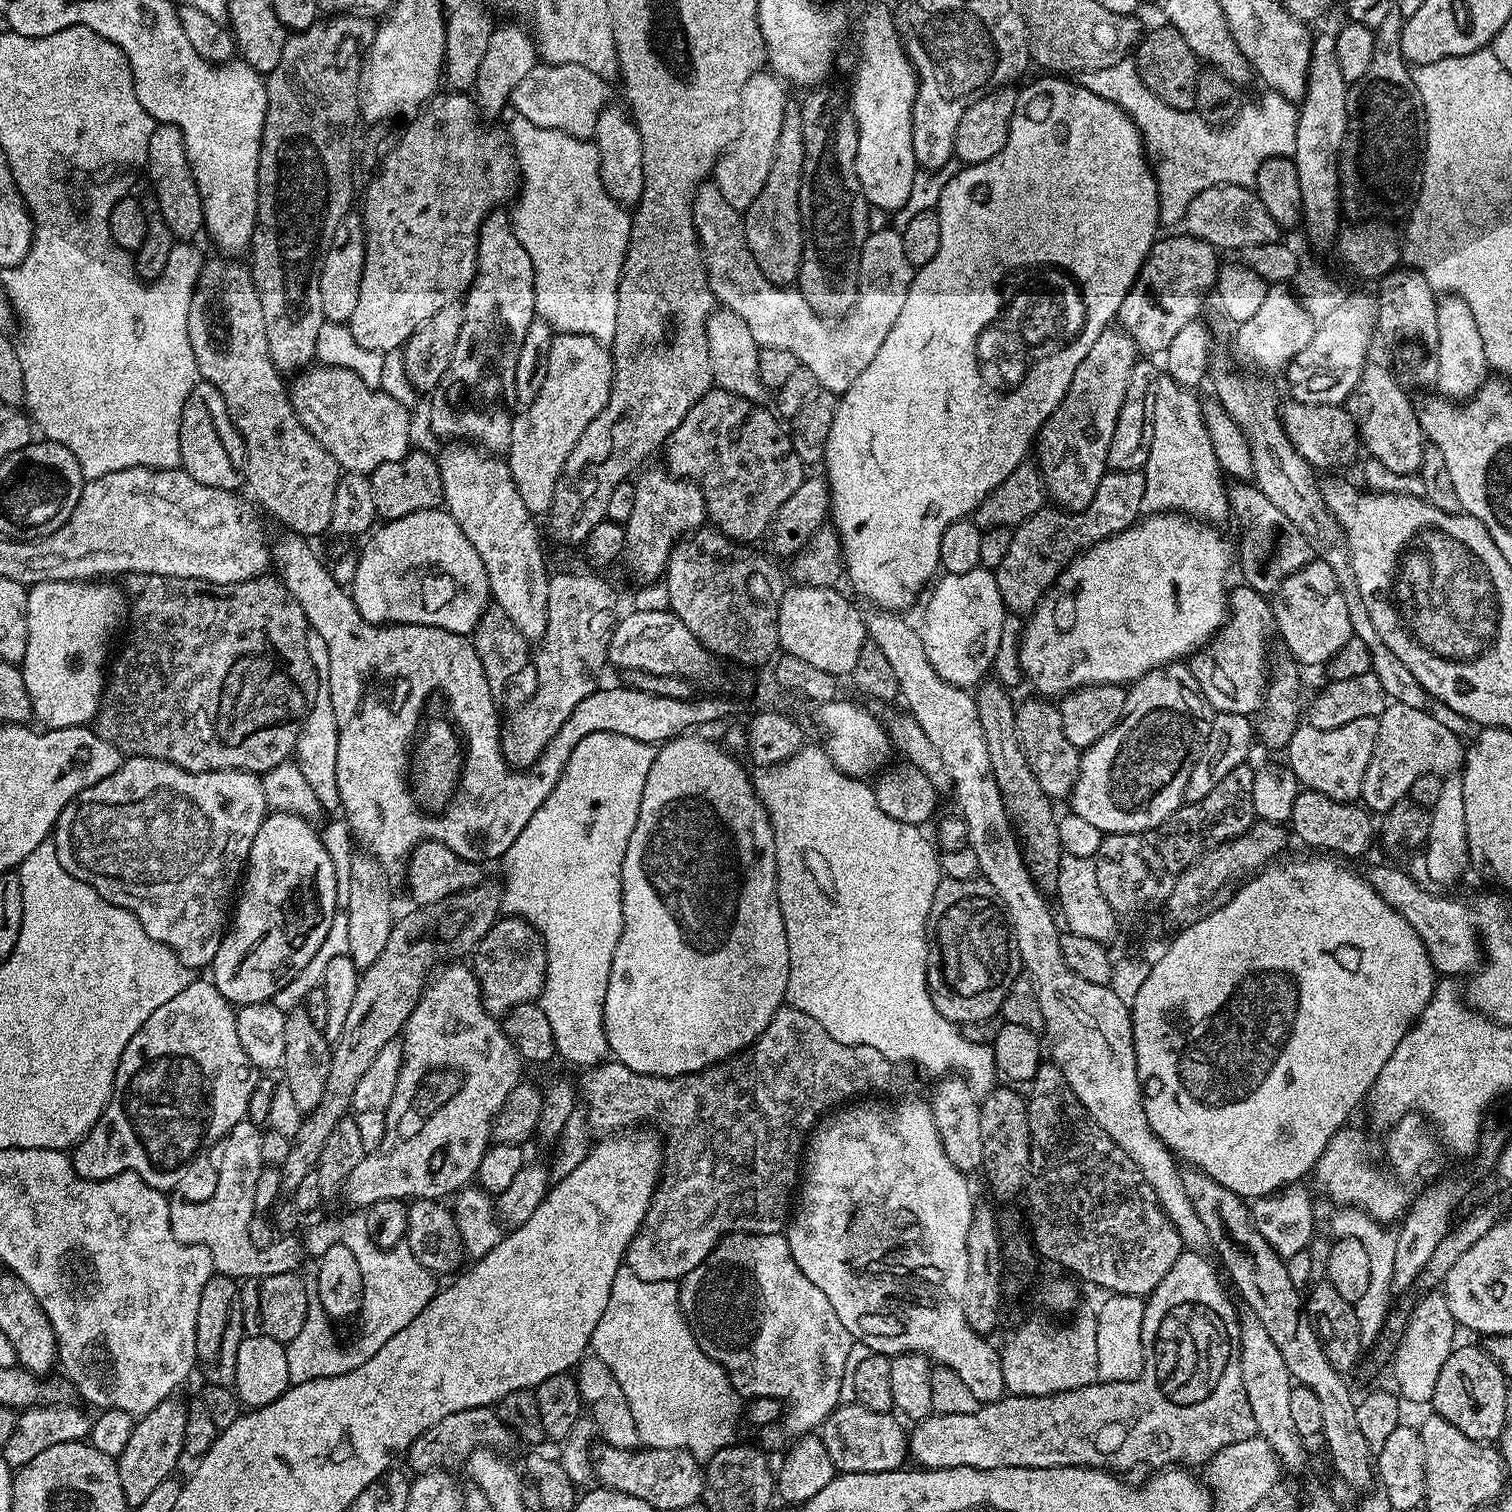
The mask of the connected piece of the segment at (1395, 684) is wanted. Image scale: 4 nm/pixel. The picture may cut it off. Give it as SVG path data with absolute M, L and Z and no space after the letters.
M1234 378L1230 382L1220 383L1215 396L1248 440L1253 483L1305 535L1313 555L1325 562L1333 571L1338 588L1342 591L1342 598L1345 599L1346 610L1349 611L1352 634L1361 638L1368 647L1371 654L1371 671L1378 678L1378 682L1382 682L1382 690L1388 695L1389 701L1402 706L1424 708L1430 698L1418 682L1418 678L1414 678L1414 674L1410 674L1410 670L1402 666L1402 661L1391 653L1389 647L1378 636L1378 630L1375 629L1374 622L1366 611L1362 594L1359 593L1358 580L1354 575L1354 566L1350 558L1348 536L1325 504L1322 484L1316 478L1315 467L1297 452L1285 432L1276 411L1280 399L1278 400L1275 386L1270 380L1264 381L1268 382L1244 382Z

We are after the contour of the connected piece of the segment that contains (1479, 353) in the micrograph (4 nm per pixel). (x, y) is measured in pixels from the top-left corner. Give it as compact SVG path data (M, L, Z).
M1444 294L1436 301L1438 306L1438 376L1435 387L1440 388L1439 395L1452 402L1464 402L1476 395L1489 379L1490 369L1486 350L1482 346L1482 334L1478 334L1478 325L1474 322L1474 314L1470 314L1470 306L1459 296Z

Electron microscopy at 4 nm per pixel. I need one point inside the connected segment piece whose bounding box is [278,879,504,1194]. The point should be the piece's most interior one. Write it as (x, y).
(388, 990)

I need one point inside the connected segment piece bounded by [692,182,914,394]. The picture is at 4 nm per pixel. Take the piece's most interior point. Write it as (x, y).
(778, 316)

